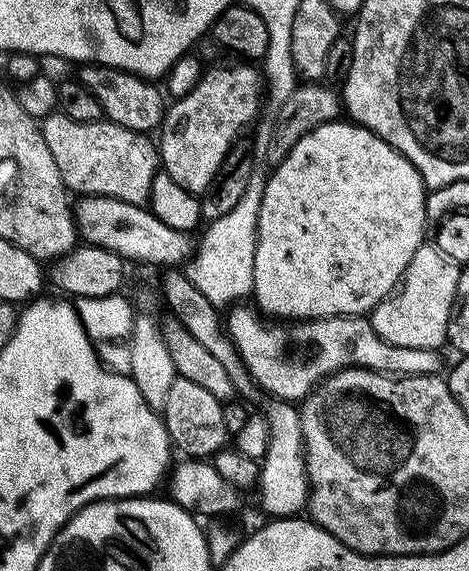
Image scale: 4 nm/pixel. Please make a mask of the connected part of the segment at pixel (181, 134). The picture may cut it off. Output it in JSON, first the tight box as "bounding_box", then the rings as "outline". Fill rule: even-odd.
{"bounding_box":[159,62,263,194],"outline":[[[233,62],[202,71],[201,81],[186,96],[178,96],[165,109],[159,129],[160,167],[183,190],[200,194],[215,178],[223,158],[238,143],[241,131],[256,121],[263,108],[263,76],[252,63]],[[225,64],[225,65],[224,65]],[[221,67],[222,68],[217,68]],[[262,104],[262,105],[261,105]]]}

